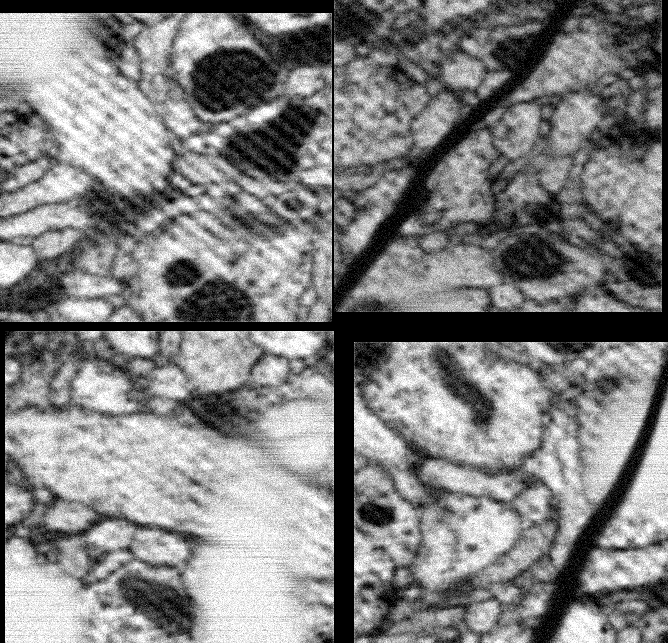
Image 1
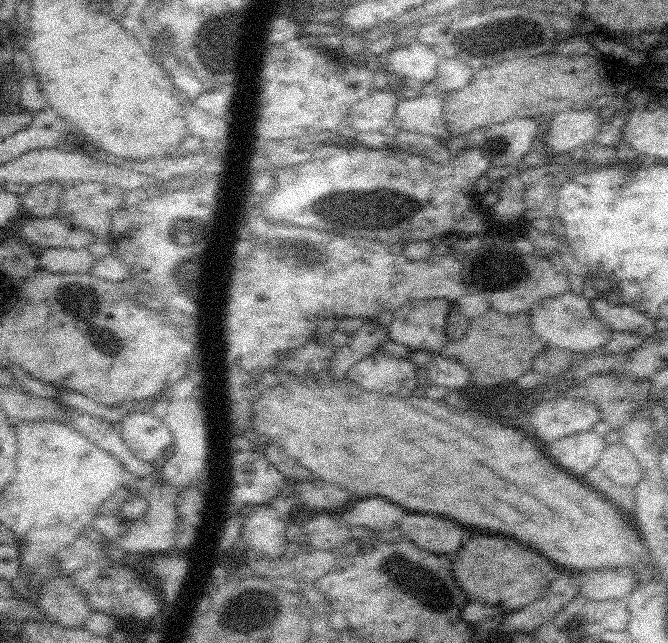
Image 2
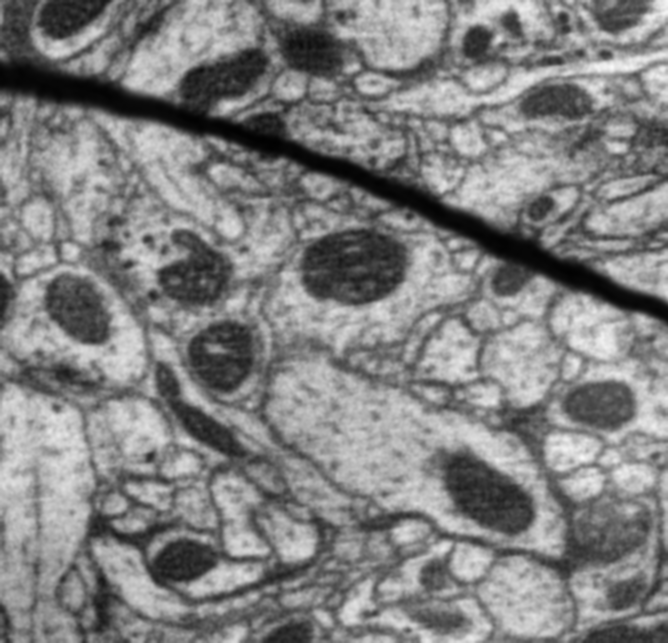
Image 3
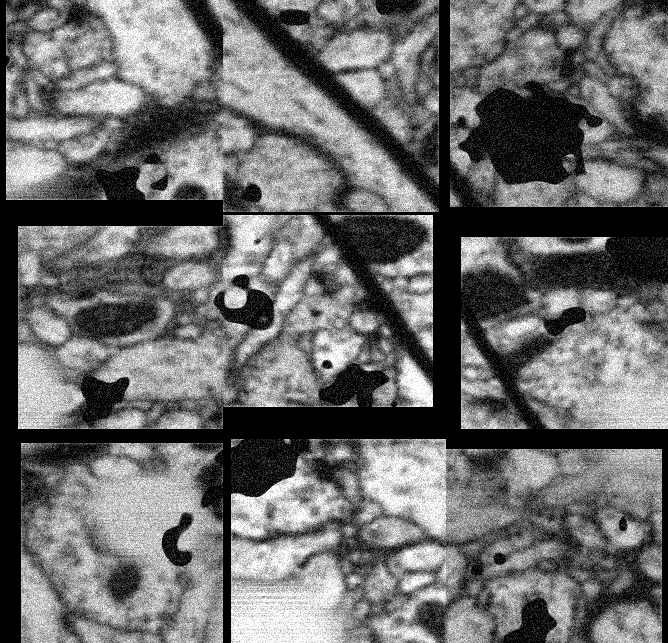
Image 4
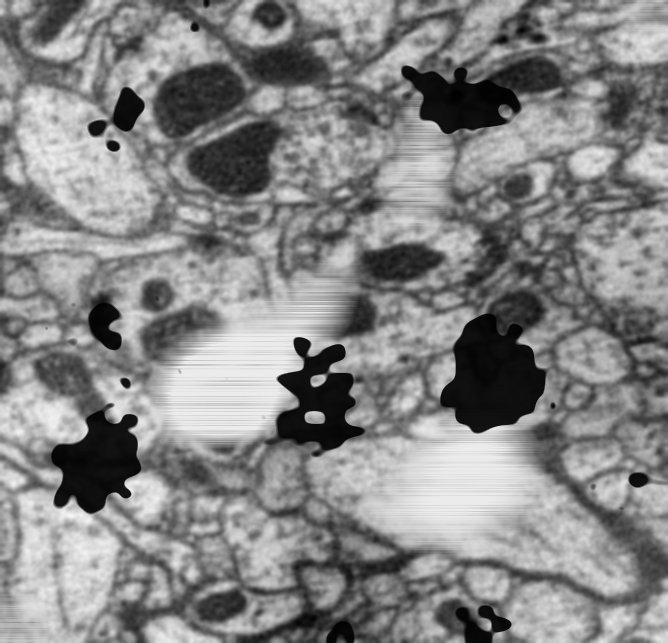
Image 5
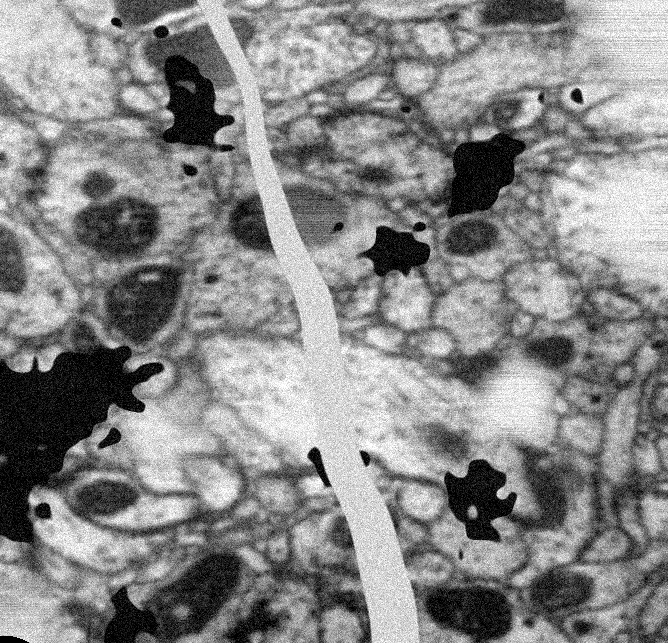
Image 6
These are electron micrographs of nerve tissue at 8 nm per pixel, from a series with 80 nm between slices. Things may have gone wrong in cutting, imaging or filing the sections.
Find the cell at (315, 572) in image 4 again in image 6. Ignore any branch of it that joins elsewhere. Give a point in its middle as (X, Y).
(218, 487)

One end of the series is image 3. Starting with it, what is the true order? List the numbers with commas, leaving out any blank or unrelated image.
3, 6, 5, 2, 1, 4

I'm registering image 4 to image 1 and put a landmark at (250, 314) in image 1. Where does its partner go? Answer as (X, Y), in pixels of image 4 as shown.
(230, 247)

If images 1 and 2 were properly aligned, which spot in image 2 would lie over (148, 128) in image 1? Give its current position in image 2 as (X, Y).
(149, 83)

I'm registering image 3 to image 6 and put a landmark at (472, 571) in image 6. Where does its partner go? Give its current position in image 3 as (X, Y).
(515, 633)

